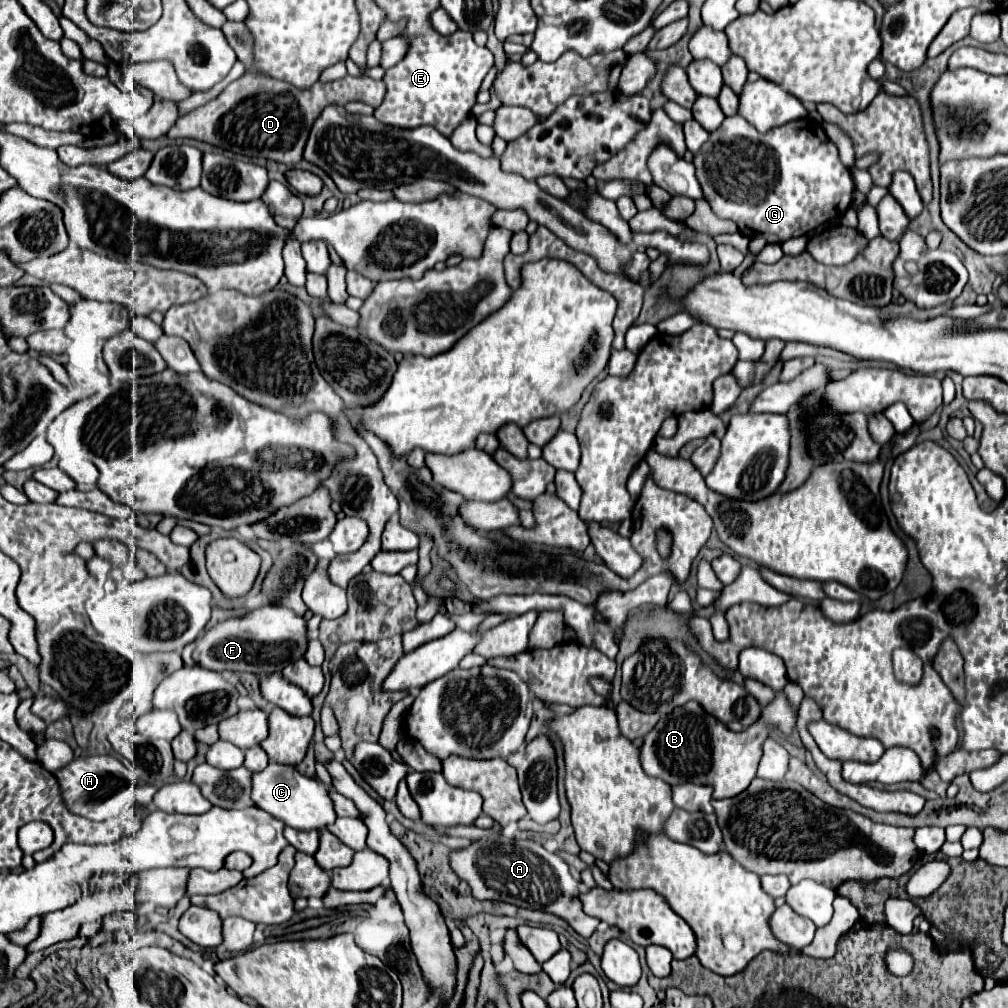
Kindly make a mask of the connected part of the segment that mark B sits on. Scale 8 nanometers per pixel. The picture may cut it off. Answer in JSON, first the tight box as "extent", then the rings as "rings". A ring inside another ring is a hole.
{"extent":[642,693,796,799],"rings":[[[778,693],[761,713],[761,718],[744,733],[730,731],[724,723],[708,715],[698,703],[676,707],[670,715],[662,717],[652,733],[646,735],[642,745],[642,767],[648,775],[658,777],[670,785],[696,783],[710,785],[714,799],[728,799],[742,793],[756,777],[756,767],[762,759],[762,743],[769,727],[777,727],[790,736],[796,729],[796,715],[788,705],[784,693]]]}

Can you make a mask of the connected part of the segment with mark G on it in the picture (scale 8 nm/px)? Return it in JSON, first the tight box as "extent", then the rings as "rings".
{"extent":[694,115,854,243],"rings":[[[740,115],[726,117],[720,129],[710,133],[710,139],[694,157],[696,179],[704,199],[720,219],[730,219],[748,239],[764,237],[768,243],[784,243],[790,237],[802,237],[826,221],[840,219],[852,203],[854,181],[850,171],[838,159],[836,145],[826,137],[822,127],[806,117],[788,121],[768,133],[758,133]]]}

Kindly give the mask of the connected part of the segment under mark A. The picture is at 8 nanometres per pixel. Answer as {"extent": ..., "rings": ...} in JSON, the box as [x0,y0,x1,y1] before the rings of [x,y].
{"extent":[448,837,600,937],"rings":[[[506,837],[472,841],[468,847],[452,851],[448,859],[452,871],[470,885],[472,897],[478,901],[502,901],[524,909],[552,913],[564,919],[580,937],[590,937],[600,923],[582,911],[578,881],[572,879],[568,865],[556,853],[548,853],[536,841],[506,841]]]}

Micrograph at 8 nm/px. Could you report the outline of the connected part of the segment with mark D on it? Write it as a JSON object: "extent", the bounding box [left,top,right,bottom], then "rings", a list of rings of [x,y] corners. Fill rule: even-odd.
{"extent":[168,73,384,167],"rings":[[[244,73],[238,81],[230,83],[216,99],[182,115],[176,121],[176,125],[168,131],[168,137],[190,137],[222,147],[232,153],[274,159],[292,167],[302,159],[302,151],[310,135],[310,129],[324,111],[324,107],[362,101],[376,109],[384,99],[384,93],[384,83],[374,81],[370,77],[348,75],[330,83],[318,81],[316,85],[312,85],[312,89],[298,91],[294,85],[288,85],[284,81],[280,83],[272,77]]]}

